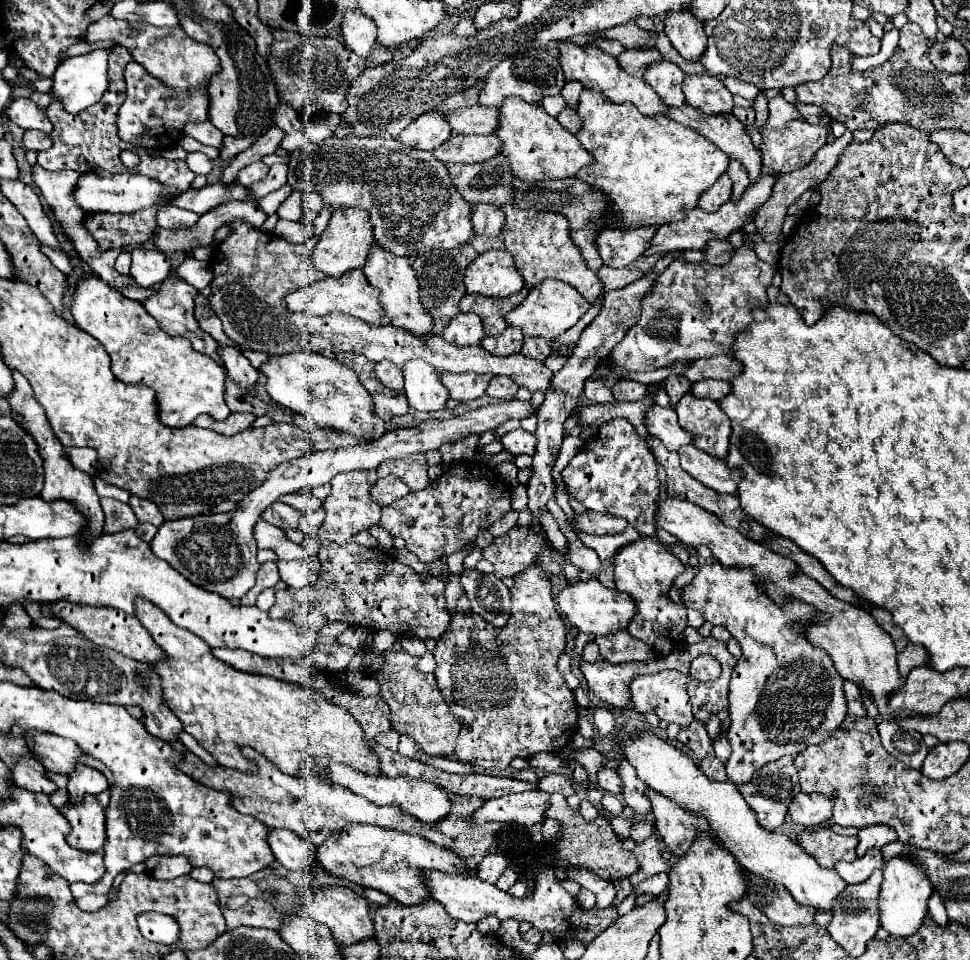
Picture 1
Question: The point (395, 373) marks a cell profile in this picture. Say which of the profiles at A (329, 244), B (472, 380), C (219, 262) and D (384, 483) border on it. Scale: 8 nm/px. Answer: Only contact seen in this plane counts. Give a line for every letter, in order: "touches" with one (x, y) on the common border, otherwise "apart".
A: apart
B: apart
C: touches (391, 361)
D: apart

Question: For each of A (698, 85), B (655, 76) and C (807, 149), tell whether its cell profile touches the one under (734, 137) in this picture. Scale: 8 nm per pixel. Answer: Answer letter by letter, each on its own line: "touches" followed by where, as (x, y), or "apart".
A: touches (704, 111)
B: touches (677, 106)
C: touches (761, 156)

